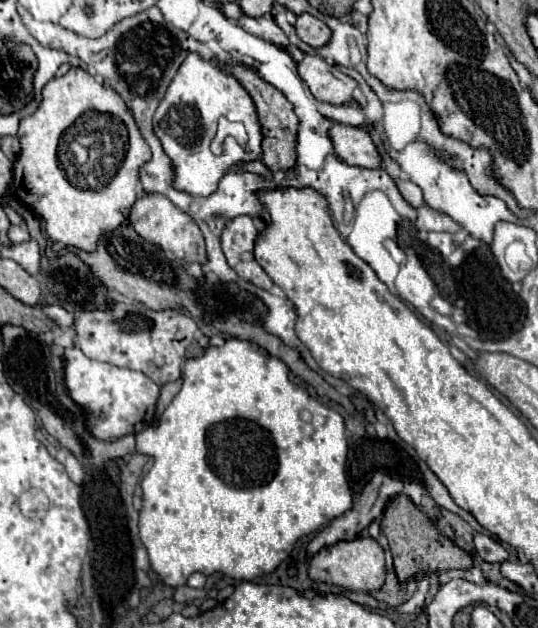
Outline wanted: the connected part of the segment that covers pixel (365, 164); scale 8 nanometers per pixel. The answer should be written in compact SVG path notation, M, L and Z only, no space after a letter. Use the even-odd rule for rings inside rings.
M333 122L333 126L329 128L329 140L333 144L335 154L343 162L359 168L379 168L381 156L369 132Z

